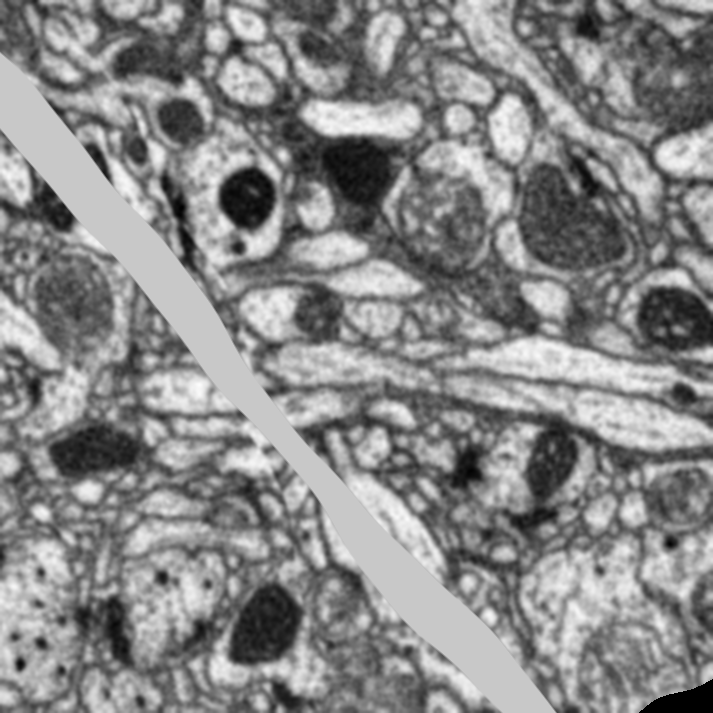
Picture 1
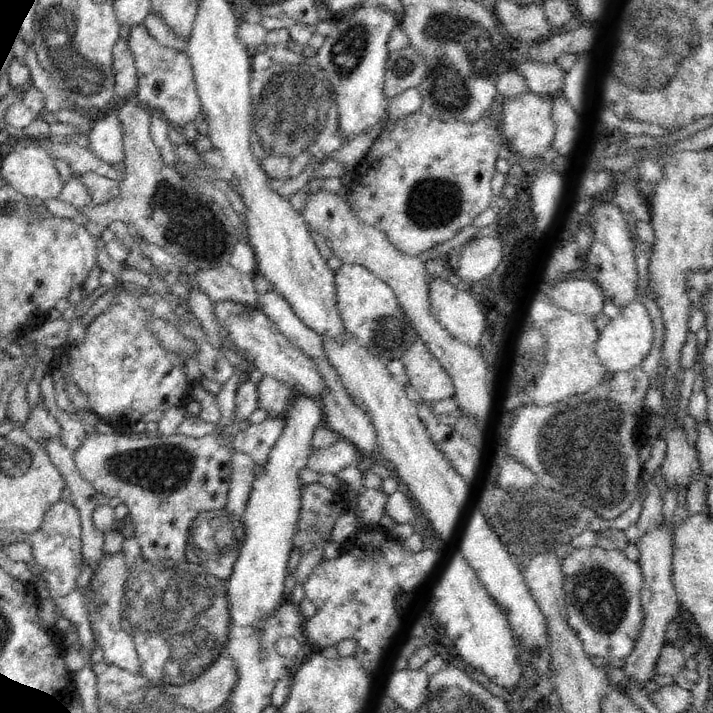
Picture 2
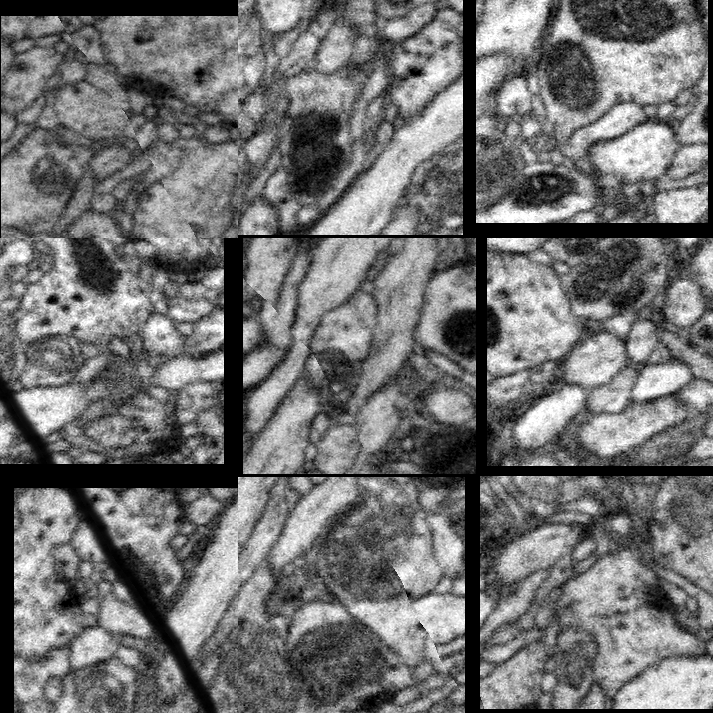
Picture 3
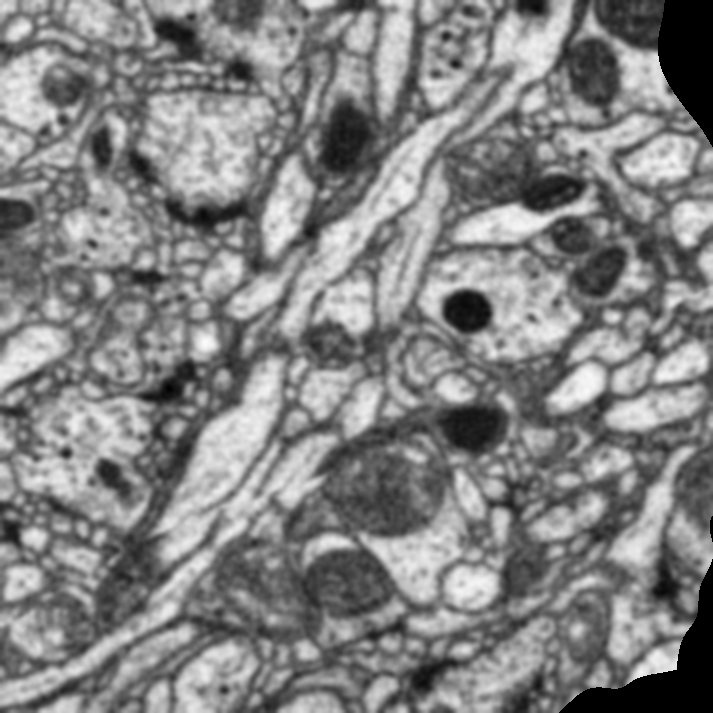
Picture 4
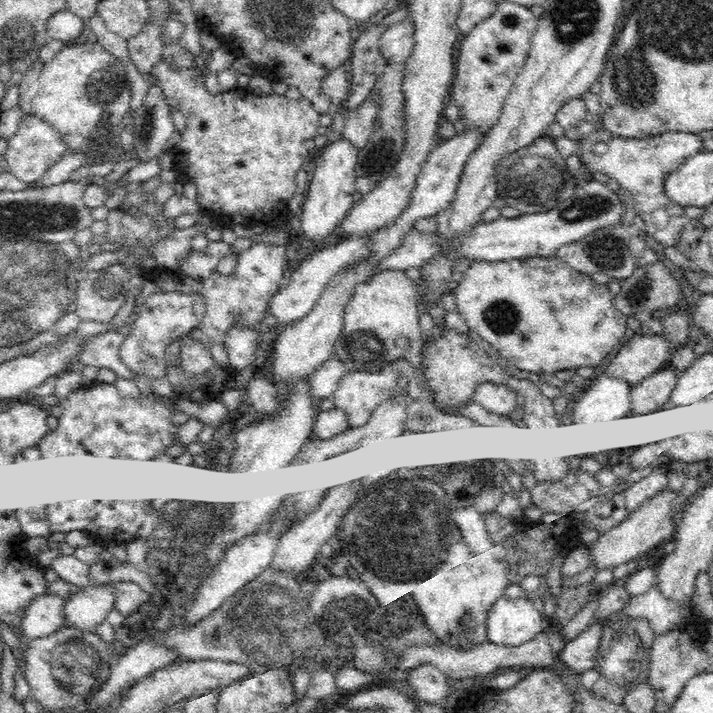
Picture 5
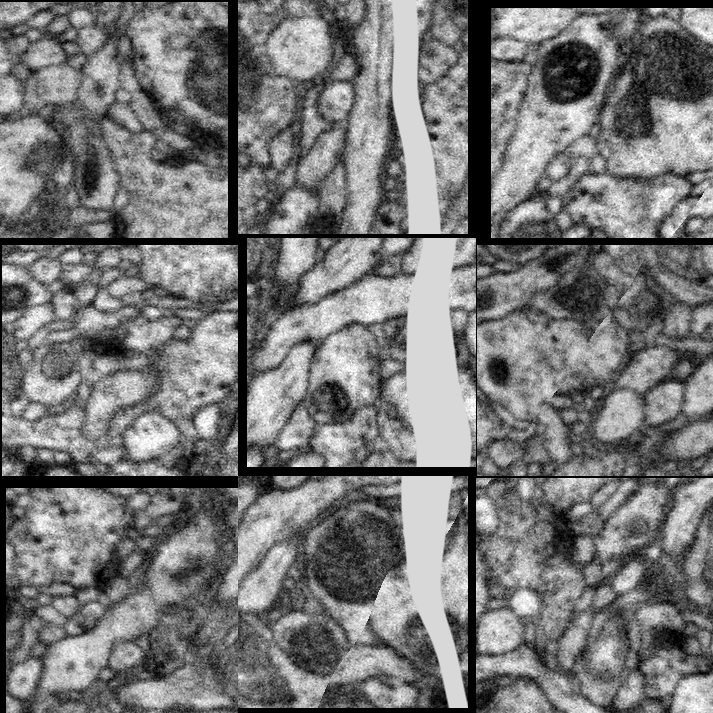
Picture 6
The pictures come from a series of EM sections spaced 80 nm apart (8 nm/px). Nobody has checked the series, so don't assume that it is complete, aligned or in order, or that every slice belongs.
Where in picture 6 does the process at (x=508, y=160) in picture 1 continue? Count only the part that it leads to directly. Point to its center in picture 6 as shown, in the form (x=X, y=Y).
(x=500, y=631)

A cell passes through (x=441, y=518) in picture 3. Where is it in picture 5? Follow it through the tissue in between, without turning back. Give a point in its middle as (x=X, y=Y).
(x=470, y=525)

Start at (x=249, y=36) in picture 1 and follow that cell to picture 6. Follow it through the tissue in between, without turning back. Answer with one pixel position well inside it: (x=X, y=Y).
(x=709, y=389)

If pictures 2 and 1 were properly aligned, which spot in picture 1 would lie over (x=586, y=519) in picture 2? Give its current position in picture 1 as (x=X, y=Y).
(x=609, y=276)

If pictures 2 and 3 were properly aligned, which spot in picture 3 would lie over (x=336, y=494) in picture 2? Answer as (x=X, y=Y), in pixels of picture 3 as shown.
(x=163, y=432)

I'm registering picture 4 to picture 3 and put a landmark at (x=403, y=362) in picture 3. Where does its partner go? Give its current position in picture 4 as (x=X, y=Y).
(x=405, y=340)

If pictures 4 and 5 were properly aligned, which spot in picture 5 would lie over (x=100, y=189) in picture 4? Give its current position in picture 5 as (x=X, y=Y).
(x=140, y=190)

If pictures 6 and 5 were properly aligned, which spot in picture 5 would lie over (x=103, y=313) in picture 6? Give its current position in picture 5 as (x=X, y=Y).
(x=153, y=237)

